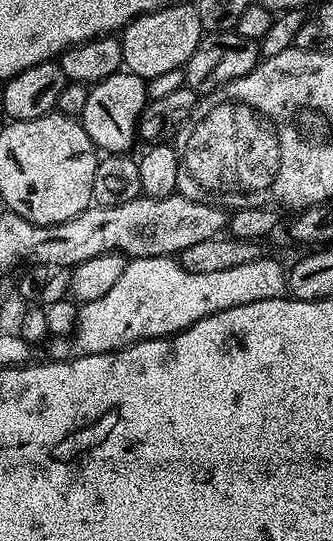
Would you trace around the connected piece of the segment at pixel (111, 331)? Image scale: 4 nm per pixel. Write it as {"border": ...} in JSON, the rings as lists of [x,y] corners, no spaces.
{"border":[[[262,255],[256,261],[243,263],[243,267],[231,267],[231,271],[187,271],[180,260],[173,257],[134,257],[126,264],[123,275],[103,295],[101,299],[84,302],[77,310],[77,323],[71,334],[73,345],[68,336],[56,337],[48,342],[48,356],[53,359],[65,359],[74,353],[99,355],[100,353],[116,353],[134,345],[136,341],[150,341],[156,337],[171,337],[181,333],[207,315],[215,315],[219,311],[227,311],[227,307],[239,307],[243,303],[255,303],[259,299],[275,299],[286,296],[287,269],[273,257]]]}

